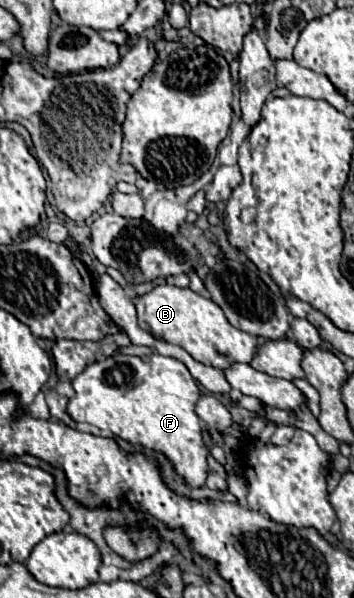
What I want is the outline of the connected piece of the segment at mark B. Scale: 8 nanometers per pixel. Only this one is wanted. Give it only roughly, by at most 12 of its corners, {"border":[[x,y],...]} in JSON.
{"border":[[188,287],[136,297],[138,325],[214,369],[250,363],[256,337]]}

